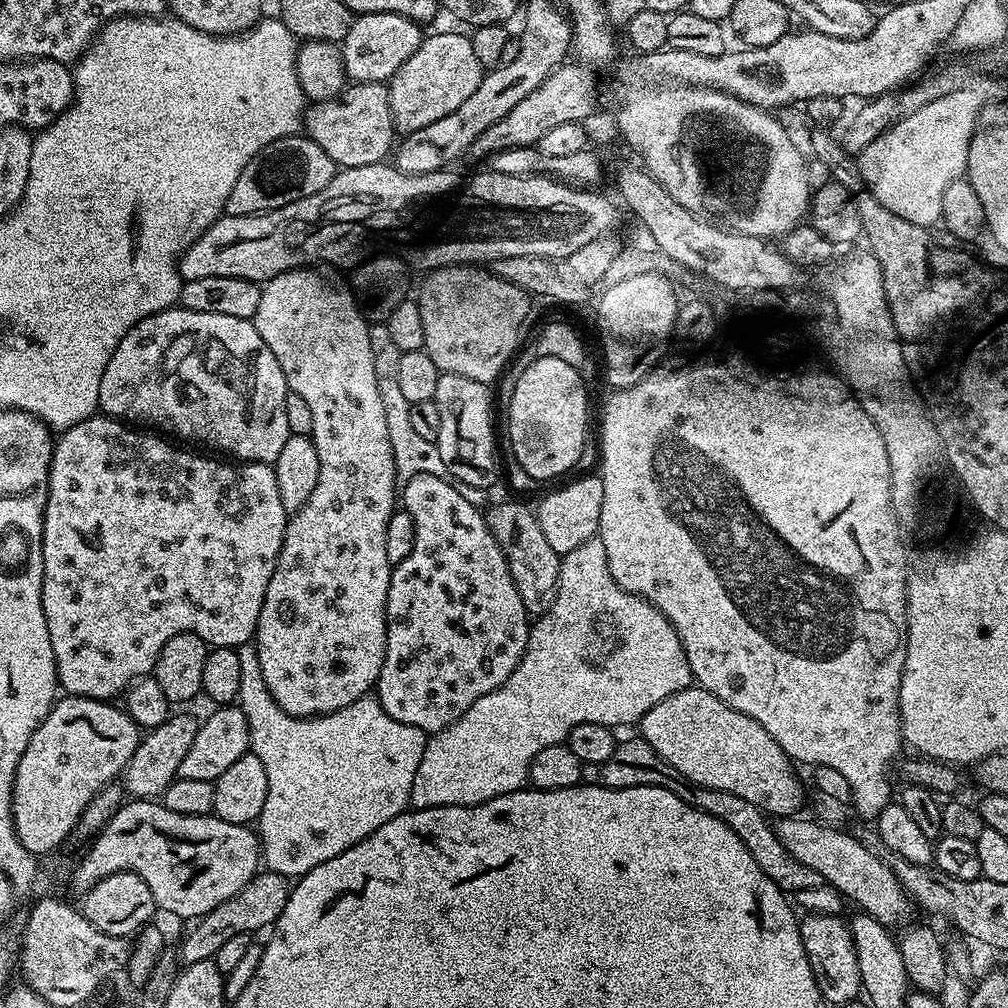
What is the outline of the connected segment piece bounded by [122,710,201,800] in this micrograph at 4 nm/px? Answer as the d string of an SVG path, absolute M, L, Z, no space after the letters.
M180 710L177 714L169 714L162 726L147 729L140 737L140 745L134 750L130 762L122 773L122 787L129 797L137 800L150 800L163 797L172 781L178 777L178 766L182 766L182 758L190 751L194 743L194 734L198 734L201 721L195 720L190 713Z

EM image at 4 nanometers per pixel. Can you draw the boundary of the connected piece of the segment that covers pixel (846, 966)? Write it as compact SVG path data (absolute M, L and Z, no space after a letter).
M805 915L800 920L800 937L806 950L806 958L814 970L818 990L829 1005L842 1006L861 995L858 974L858 954L854 954L852 930L847 919L840 916Z

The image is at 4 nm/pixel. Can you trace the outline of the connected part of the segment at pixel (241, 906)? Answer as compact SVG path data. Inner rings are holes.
M267 870L257 872L254 879L246 882L246 886L242 886L238 894L234 894L234 898L226 898L222 906L214 906L214 910L199 917L189 927L193 928L189 930L188 937L181 942L180 948L178 947L179 963L185 965L211 960L216 957L219 948L237 934L257 934L256 932L262 931L263 928L271 929L286 906L289 891L290 884L285 877Z

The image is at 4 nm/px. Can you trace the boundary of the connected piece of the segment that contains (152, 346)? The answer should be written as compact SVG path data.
M173 306L156 312L152 316L147 316L145 320L138 322L124 335L122 342L118 342L114 354L110 354L110 362L106 362L106 374L102 374L99 411L105 416L112 417L113 420L135 422L140 426L155 426L164 434L168 434L172 428L173 434L171 433L171 435L177 441L193 440L196 444L217 448L218 451L225 452L225 454L220 454L236 462L275 465L278 453L282 450L282 446L286 446L286 438L290 435L286 426L288 394L288 383L282 374L282 366L278 366L278 358L274 358L274 354L270 354L270 346L266 346L266 342L262 342L262 334L258 334L258 330L252 325L251 320L230 318L230 314L198 314L194 310Z

